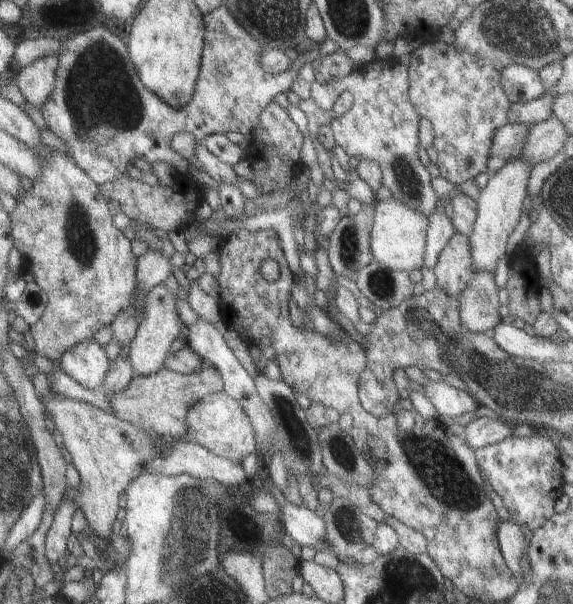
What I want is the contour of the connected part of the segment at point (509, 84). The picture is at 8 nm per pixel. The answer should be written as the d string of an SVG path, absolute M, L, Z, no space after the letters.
M507 65L500 71L502 89L512 103L530 101L546 92L539 73L523 65Z

